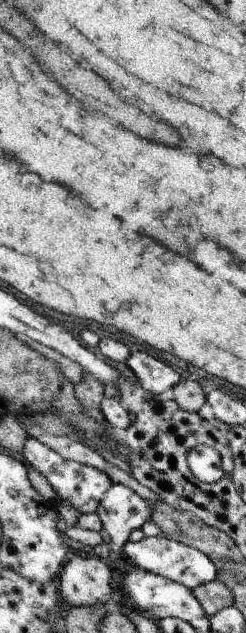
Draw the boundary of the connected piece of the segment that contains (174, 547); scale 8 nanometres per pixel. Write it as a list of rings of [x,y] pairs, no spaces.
[[[163,535],[145,536],[139,541],[126,541],[121,549],[128,558],[132,559],[136,567],[169,578],[172,582],[182,583],[182,586],[191,591],[217,578],[217,566],[210,557],[201,550],[173,538],[166,538]]]

